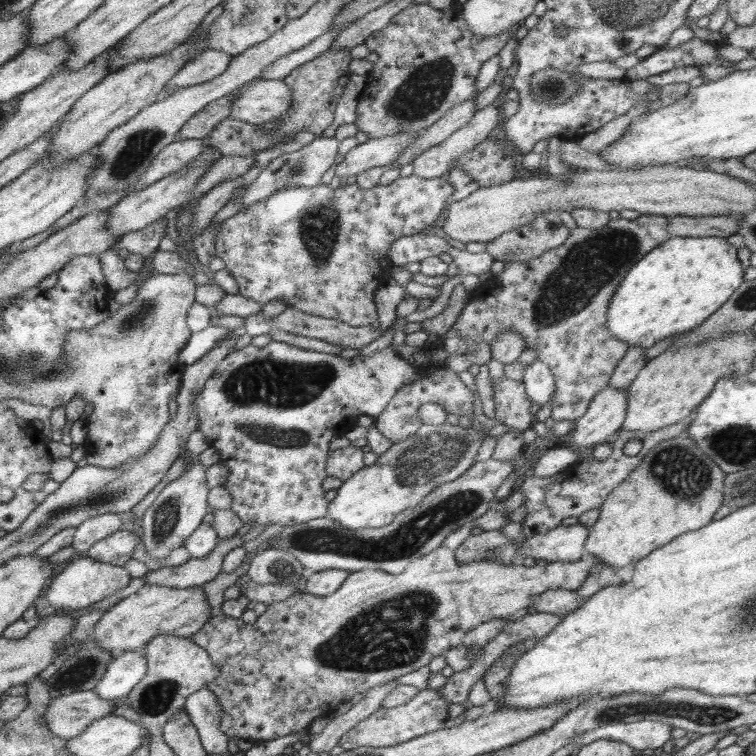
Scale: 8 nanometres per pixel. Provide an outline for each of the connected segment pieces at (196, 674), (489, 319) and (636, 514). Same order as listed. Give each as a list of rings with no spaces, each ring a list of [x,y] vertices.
[[[156,636],[146,644],[147,673],[132,689],[124,701],[140,714],[144,728],[150,728],[149,734],[154,740],[162,738],[162,726],[178,709],[185,707],[185,701],[197,690],[207,687],[219,674],[219,668],[211,662],[209,654],[197,646],[192,638],[176,636]]]
[[[734,213],[695,217],[641,214],[635,220],[611,218],[606,226],[596,230],[574,228],[564,244],[543,252],[527,263],[506,263],[501,274],[480,282],[477,288],[470,292],[470,300],[452,328],[465,340],[467,350],[476,341],[484,341],[491,348],[495,338],[504,331],[516,331],[521,334],[525,348],[534,349],[537,359],[548,366],[554,376],[556,396],[550,418],[554,421],[575,422],[584,416],[594,395],[609,384],[618,361],[625,356],[630,347],[627,342],[615,337],[607,325],[607,310],[611,298],[630,267],[653,248],[672,238],[728,238],[738,231],[740,219],[741,215]]]
[[[684,431],[670,440],[660,442],[657,447],[651,448],[628,478],[616,486],[601,504],[598,520],[588,528],[585,550],[596,555],[607,566],[620,569],[649,556],[652,550],[665,546],[673,538],[698,530],[713,520],[712,516],[723,504],[725,473],[710,458],[706,458],[696,446],[694,439]]]

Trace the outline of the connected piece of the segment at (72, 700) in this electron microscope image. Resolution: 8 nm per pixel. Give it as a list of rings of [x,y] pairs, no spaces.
[[[93,690],[72,692],[53,698],[44,711],[48,728],[64,740],[76,738],[87,726],[100,718],[112,715],[119,700],[104,700]]]

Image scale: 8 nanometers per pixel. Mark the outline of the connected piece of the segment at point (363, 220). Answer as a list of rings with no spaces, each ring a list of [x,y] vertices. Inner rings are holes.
[[[406,176],[398,178],[390,185],[376,185],[370,189],[362,189],[355,184],[340,185],[332,189],[330,185],[318,183],[311,187],[296,187],[287,189],[278,189],[268,198],[256,201],[254,205],[238,211],[234,216],[226,219],[218,226],[218,235],[214,237],[215,256],[221,258],[238,284],[238,292],[246,298],[252,298],[260,304],[268,304],[270,300],[278,298],[285,302],[288,307],[294,307],[306,314],[321,316],[324,318],[333,318],[341,320],[350,326],[368,326],[377,320],[377,308],[374,302],[374,293],[382,285],[385,285],[393,272],[394,264],[390,260],[389,250],[392,242],[404,236],[419,234],[426,227],[434,226],[435,220],[441,215],[447,203],[448,197],[453,193],[454,187],[448,180],[440,178],[420,179],[418,176]]]

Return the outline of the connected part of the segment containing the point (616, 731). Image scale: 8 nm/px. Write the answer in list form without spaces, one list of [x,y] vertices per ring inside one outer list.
[[[654,720],[608,724],[600,728],[584,731],[572,740],[573,746],[584,746],[600,739],[610,739],[625,742],[628,746],[643,752],[662,747],[672,737],[673,726]]]

